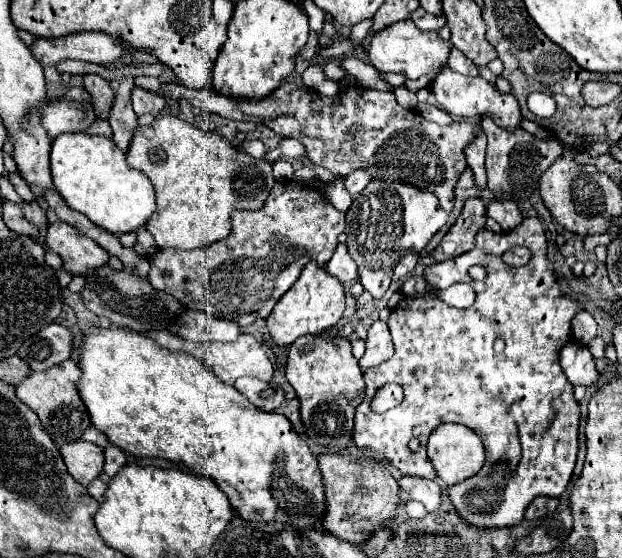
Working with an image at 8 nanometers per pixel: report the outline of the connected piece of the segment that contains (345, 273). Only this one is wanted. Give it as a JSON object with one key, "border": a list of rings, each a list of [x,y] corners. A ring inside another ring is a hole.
{"border":[[[340,243],[332,255],[332,259],[328,261],[326,265],[326,271],[330,275],[334,275],[340,283],[350,283],[350,281],[356,281],[358,279],[358,273],[356,273],[356,265],[352,261],[352,257],[348,255],[348,249],[344,243]]]}

